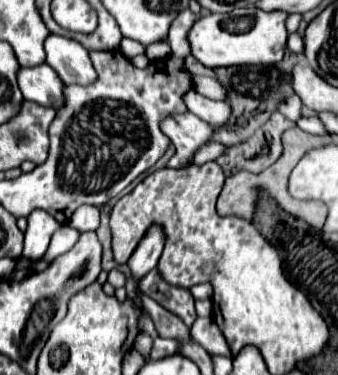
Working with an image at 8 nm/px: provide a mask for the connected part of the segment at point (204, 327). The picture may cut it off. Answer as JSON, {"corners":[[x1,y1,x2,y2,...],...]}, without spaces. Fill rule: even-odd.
{"corners":[[196,318,194,326,190,328,190,334,200,346,204,346,208,350,208,354,230,356,228,344,226,344,222,332,218,330,218,326,212,322,212,318]]}

